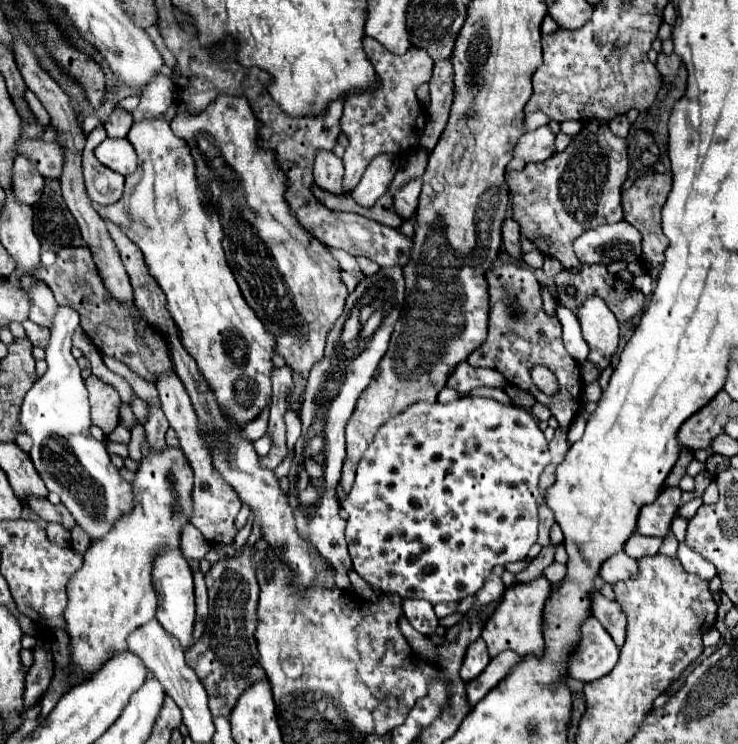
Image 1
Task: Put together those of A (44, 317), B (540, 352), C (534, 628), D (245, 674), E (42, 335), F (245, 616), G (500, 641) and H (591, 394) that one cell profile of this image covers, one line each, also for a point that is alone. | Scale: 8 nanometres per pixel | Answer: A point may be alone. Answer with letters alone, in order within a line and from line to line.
A
B
C G
D F
E
H

